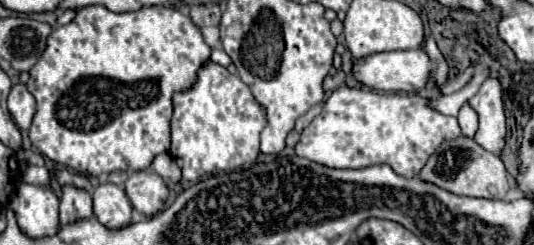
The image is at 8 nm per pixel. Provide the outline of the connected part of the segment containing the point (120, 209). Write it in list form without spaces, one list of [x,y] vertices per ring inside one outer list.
[[[102,183],[94,191],[94,215],[110,229],[120,229],[132,221],[132,205],[126,191],[114,183]]]

